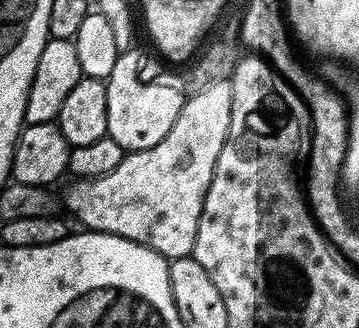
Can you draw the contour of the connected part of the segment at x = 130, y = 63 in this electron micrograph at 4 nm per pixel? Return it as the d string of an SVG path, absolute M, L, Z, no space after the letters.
M131 47L119 52L116 67L112 67L112 75L105 78L108 91L108 127L109 137L120 143L123 151L135 153L148 147L156 147L168 131L172 131L172 123L176 123L176 115L180 115L184 93L174 85L161 85L158 81L141 81L138 78L137 48Z

